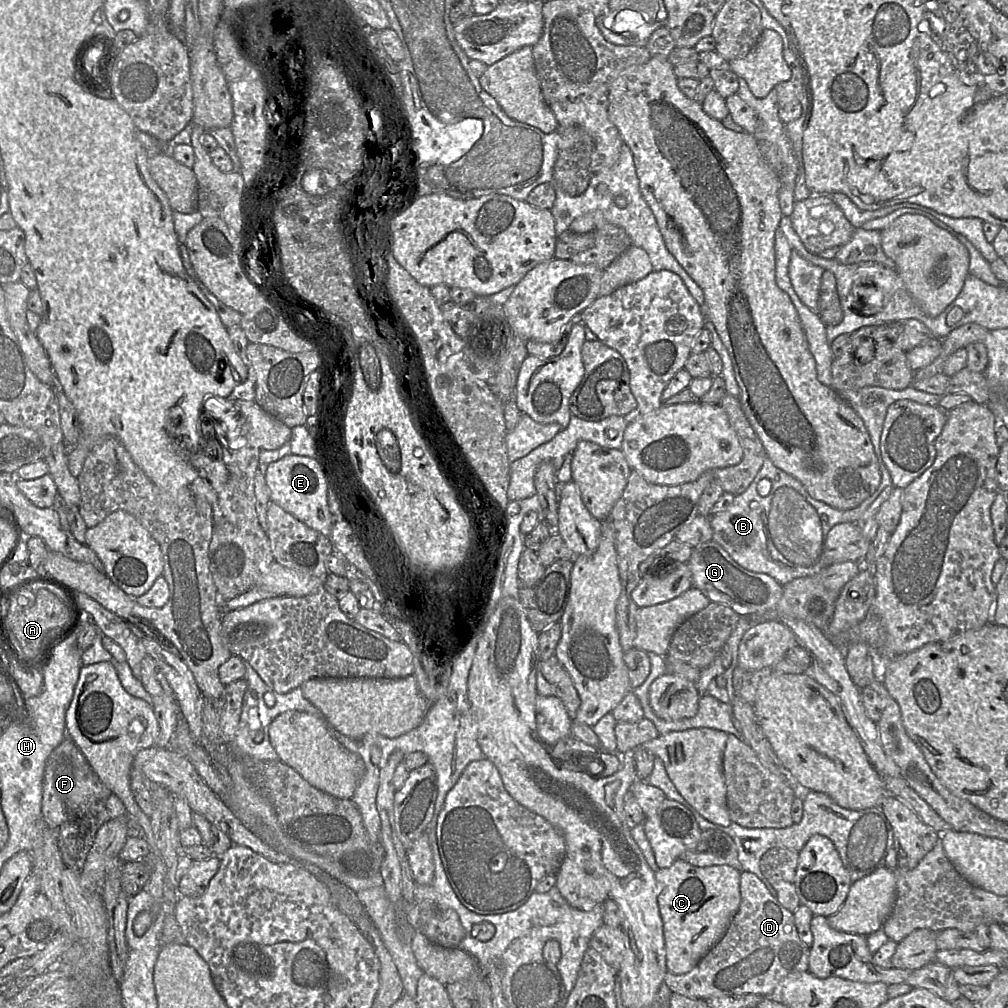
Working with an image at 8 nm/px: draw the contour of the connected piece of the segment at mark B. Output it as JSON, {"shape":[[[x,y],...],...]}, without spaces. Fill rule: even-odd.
{"shape":[[[767,458],[750,486],[743,493],[735,495],[729,508],[709,517],[713,529],[712,540],[721,545],[733,560],[743,568],[752,572],[767,574],[781,585],[786,585],[797,578],[814,575],[827,567],[824,565],[824,542],[831,528],[839,523],[856,523],[863,515],[875,515],[881,504],[889,498],[894,487],[892,487],[890,474],[881,460],[880,472],[881,483],[878,488],[885,489],[876,500],[875,493],[853,509],[840,510],[812,498],[799,480],[777,468]],[[762,479],[768,479],[771,482],[770,493],[766,496],[761,496],[757,488]]]}

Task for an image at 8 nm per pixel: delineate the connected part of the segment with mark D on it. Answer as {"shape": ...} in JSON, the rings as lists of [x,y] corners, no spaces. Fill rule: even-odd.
{"shape":[[[742,872],[741,903],[721,940],[688,973],[667,973],[664,983],[673,994],[709,999],[722,996],[769,996],[786,978],[808,972],[809,948],[799,937],[794,915],[783,907],[757,875]]]}

